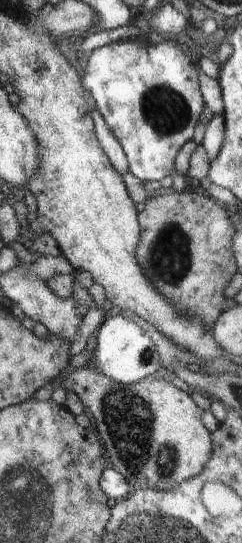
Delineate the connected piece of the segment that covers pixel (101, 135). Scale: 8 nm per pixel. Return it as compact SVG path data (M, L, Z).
M92 108L91 118L93 119L96 139L102 150L104 150L106 157L110 160L110 163L114 166L117 173L122 176L126 175L129 167L127 166L127 159L122 151L121 143L110 131L110 128L108 128L96 108Z

